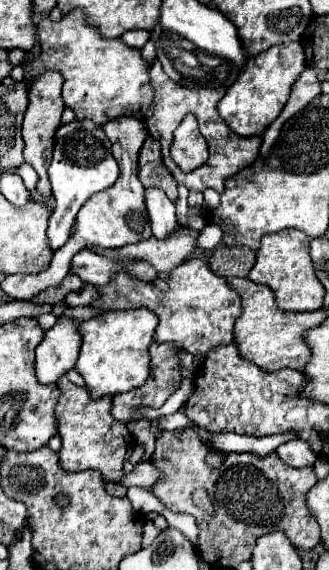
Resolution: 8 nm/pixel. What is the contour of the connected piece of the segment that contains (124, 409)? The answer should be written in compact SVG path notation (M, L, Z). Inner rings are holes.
M150 344L150 376L144 386L134 388L132 392L124 392L112 398L112 414L120 422L128 422L132 412L144 406L160 408L170 394L180 386L180 368L176 352L180 347L174 344Z

